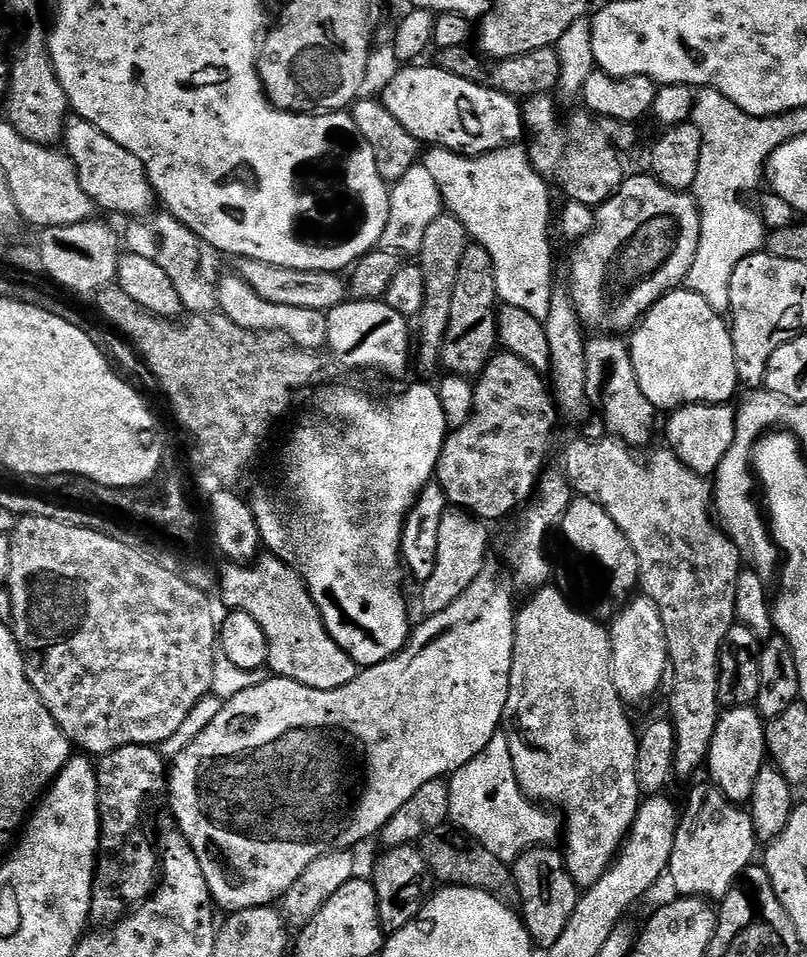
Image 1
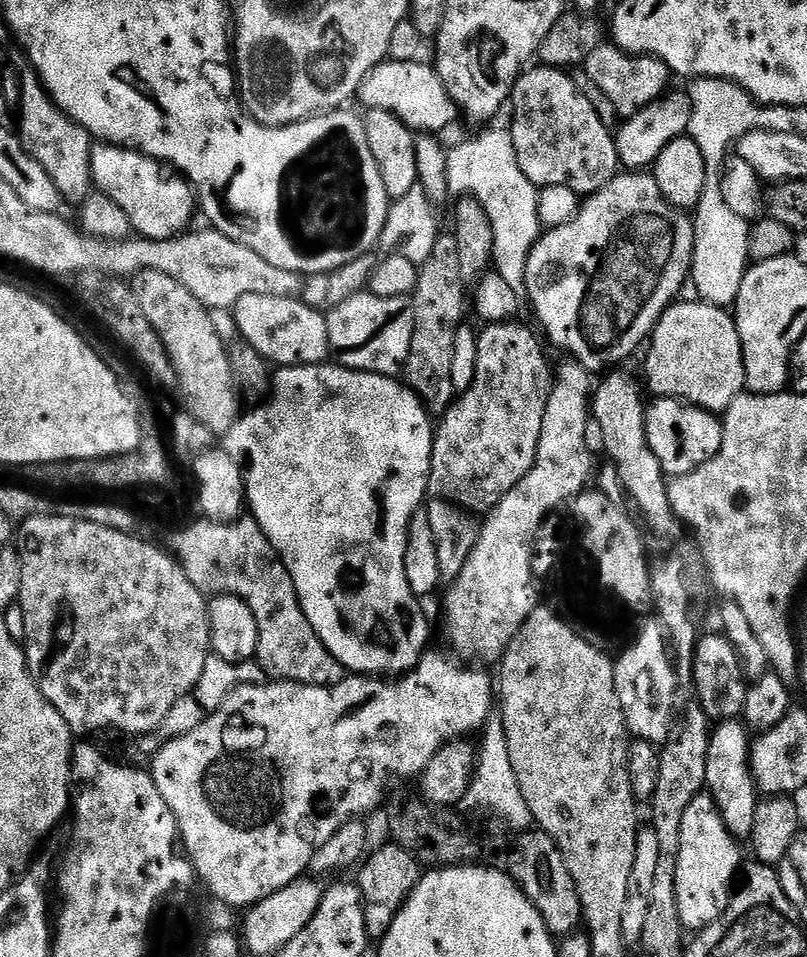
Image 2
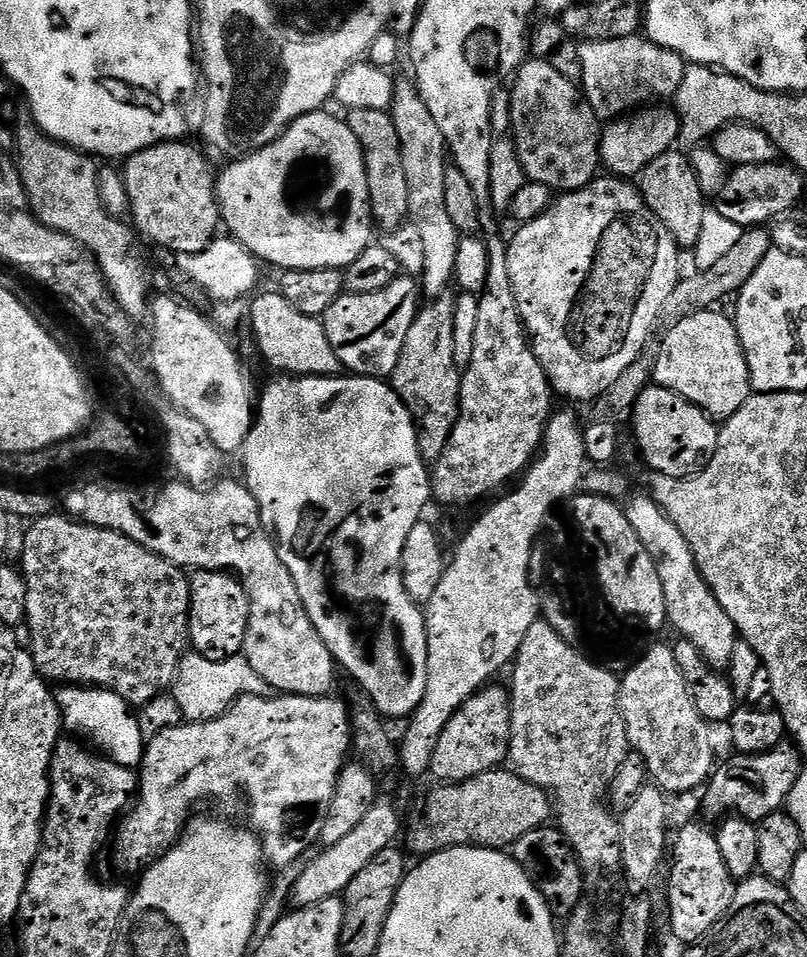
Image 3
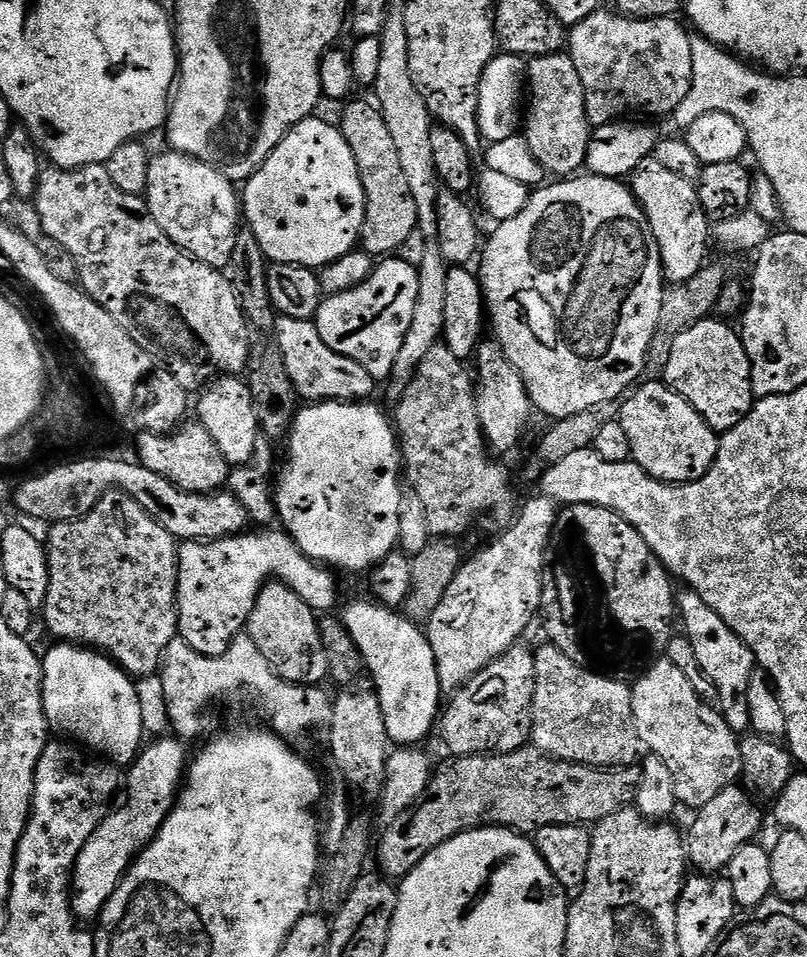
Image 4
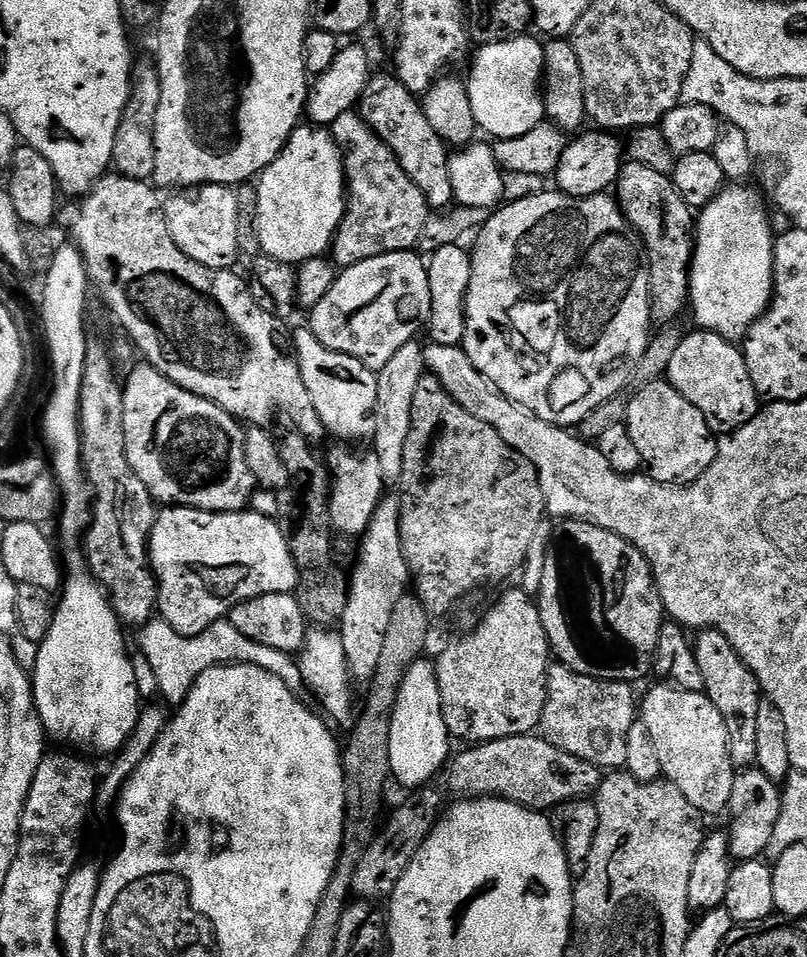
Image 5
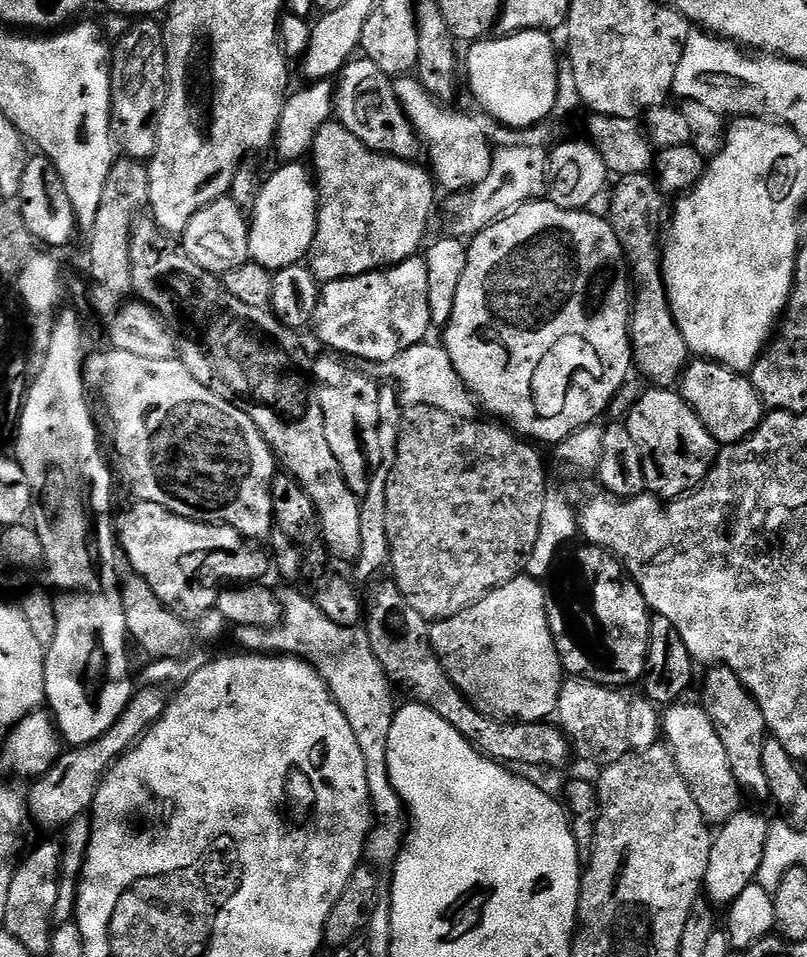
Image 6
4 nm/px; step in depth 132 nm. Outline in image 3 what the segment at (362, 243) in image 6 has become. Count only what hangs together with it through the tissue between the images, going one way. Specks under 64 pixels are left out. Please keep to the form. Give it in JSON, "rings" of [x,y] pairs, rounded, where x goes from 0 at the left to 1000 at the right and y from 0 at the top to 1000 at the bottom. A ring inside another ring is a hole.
{"rings":[[[439,114],[430,118],[429,124],[446,152],[451,154],[465,233],[470,237],[472,234],[472,239],[476,240],[494,238],[507,229],[508,194],[504,190],[493,136],[486,122],[473,114]]]}

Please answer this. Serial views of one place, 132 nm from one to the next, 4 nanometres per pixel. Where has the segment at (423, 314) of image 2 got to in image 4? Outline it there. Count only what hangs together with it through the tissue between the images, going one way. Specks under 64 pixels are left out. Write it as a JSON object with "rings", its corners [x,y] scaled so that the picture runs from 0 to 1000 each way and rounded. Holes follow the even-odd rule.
{"rings":[[[549,357],[538,361],[518,385],[501,411],[489,419],[488,446],[493,452],[498,489],[509,513],[528,533],[532,557],[540,562],[568,562],[599,535],[625,539],[634,531],[634,497],[607,471],[590,432],[590,406],[576,377],[563,374]]]}

